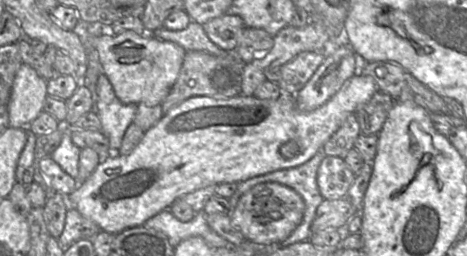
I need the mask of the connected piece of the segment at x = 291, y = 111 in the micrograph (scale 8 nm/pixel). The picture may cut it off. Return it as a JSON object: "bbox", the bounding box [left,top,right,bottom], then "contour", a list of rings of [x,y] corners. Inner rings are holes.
{"bbox":[67,73,379,235],"contour":[[[357,73],[353,77],[349,78],[344,83],[343,87],[329,101],[311,112],[299,110],[294,95],[284,95],[283,97],[280,96],[276,100],[262,100],[256,98],[255,96],[246,97],[241,95],[231,98],[212,98],[208,96],[190,97],[170,109],[166,114],[163,115],[161,120],[155,126],[144,132],[141,142],[129,155],[122,156],[118,154],[115,156],[109,156],[103,163],[100,163],[91,176],[67,196],[69,208],[76,209],[83,217],[95,222],[100,227],[101,231],[113,235],[117,235],[130,228],[142,227],[148,219],[163,210],[169,209],[175,200],[187,193],[210,185],[243,182],[257,176],[265,175],[278,170],[295,168],[306,163],[319,150],[321,150],[325,142],[340,128],[348,115],[354,114],[359,107],[365,105],[377,91],[379,91],[379,89],[373,78],[363,75],[362,73]],[[285,144],[287,146],[293,146],[294,154],[292,157],[291,153],[288,155],[288,151],[283,149],[282,154],[286,155],[287,158],[281,155],[280,148]]]}

